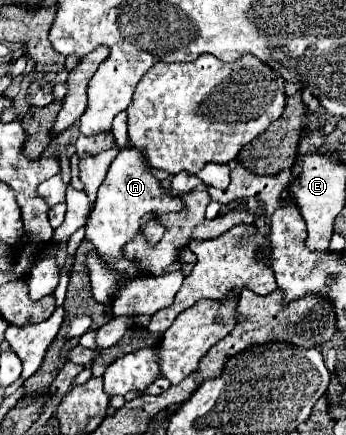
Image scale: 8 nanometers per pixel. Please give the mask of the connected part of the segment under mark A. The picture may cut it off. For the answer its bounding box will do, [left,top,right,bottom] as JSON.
[85,145,183,277]

